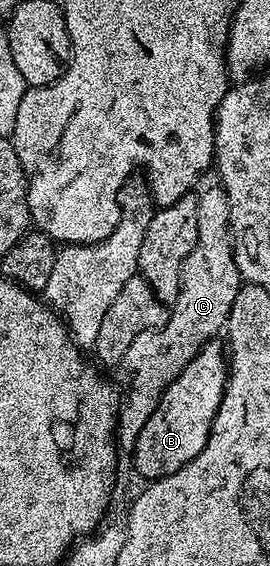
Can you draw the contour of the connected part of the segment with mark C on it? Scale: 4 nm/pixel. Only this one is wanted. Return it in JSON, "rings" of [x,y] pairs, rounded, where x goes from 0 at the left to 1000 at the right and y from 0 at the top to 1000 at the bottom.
{"rings":[[[815,329],[759,332],[730,346],[730,426],[678,463],[670,504],[619,569],[585,580],[530,583],[530,590],[470,611],[470,625],[441,645],[444,655],[463,655],[463,686],[456,678],[426,769],[452,800],[489,800],[515,760],[530,760],[544,739],[574,731],[574,717],[589,717],[589,703],[604,703],[619,682],[678,661],[693,640],[722,633],[744,613],[844,574],[856,541],[896,500],[863,454],[863,420],[848,415],[841,343]]]}

